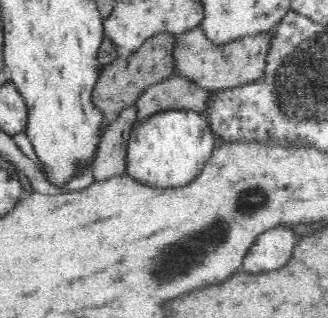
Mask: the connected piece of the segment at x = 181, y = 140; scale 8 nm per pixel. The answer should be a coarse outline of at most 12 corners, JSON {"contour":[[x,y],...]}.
{"contour":[[164,110],[131,130],[127,172],[183,186],[217,144],[206,114]]}

